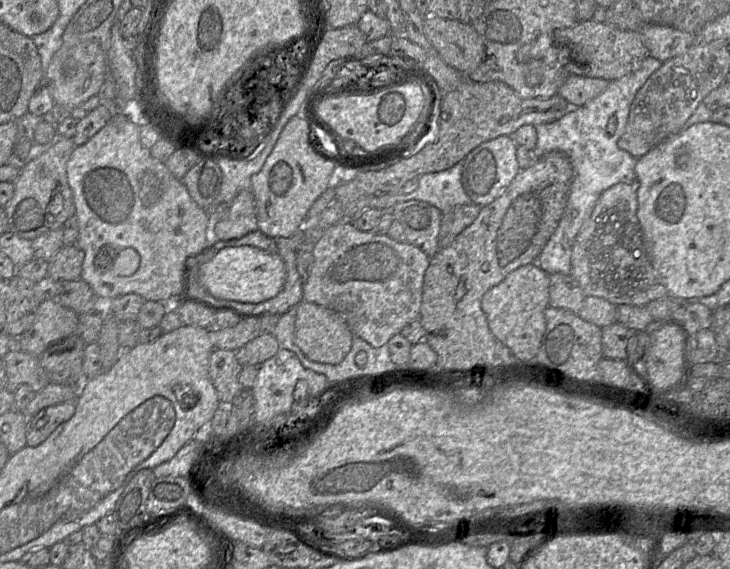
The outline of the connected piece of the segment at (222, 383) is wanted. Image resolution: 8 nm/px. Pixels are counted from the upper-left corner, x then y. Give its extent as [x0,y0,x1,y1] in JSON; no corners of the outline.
[209,349,242,403]

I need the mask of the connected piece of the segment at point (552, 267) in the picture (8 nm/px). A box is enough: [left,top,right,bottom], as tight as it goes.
[533,57,661,275]

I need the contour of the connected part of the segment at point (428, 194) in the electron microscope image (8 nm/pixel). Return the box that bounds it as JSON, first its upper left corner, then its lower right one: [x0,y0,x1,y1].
[398,161,472,213]

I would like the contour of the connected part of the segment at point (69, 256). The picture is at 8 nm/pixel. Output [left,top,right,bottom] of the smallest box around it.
[47,245,83,281]

